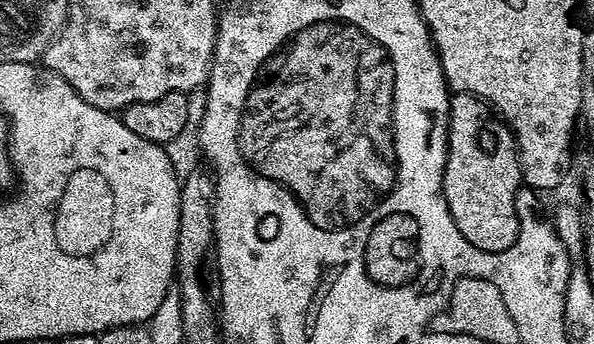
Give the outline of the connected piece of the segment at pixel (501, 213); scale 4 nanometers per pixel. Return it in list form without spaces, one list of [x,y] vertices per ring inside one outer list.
[[[467,92],[454,93],[447,120],[447,156],[442,174],[442,193],[454,225],[471,246],[486,253],[503,253],[516,244],[520,232],[518,194],[522,184],[518,148],[511,129],[502,119],[495,118],[492,109],[477,97]]]

